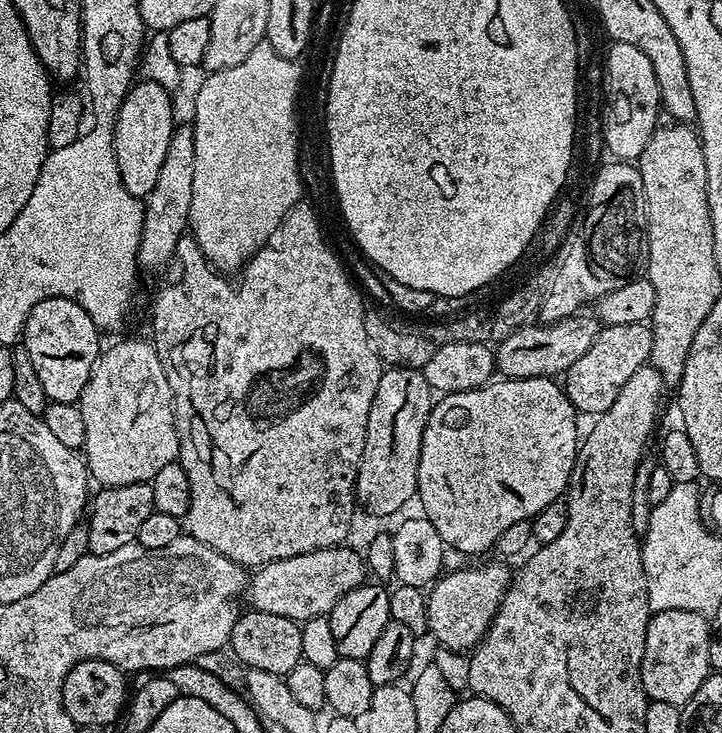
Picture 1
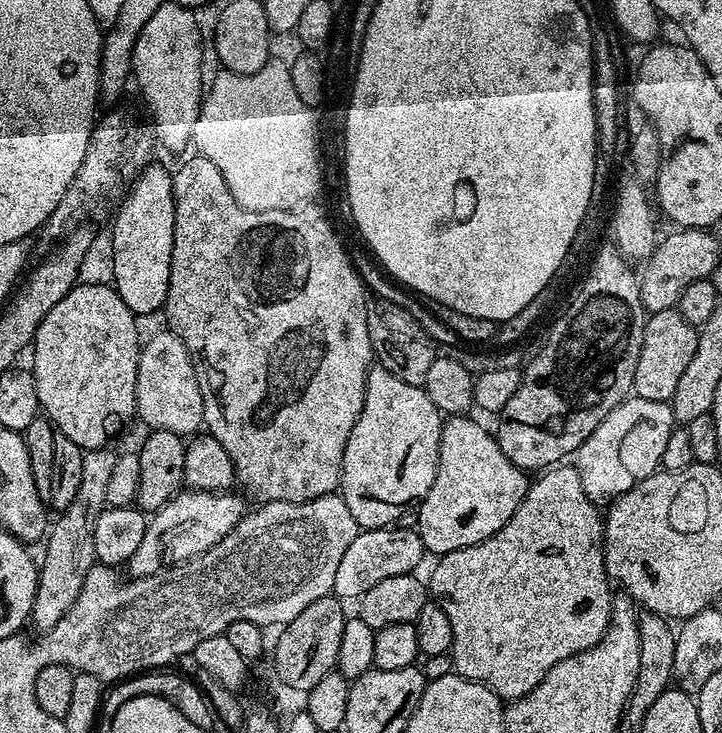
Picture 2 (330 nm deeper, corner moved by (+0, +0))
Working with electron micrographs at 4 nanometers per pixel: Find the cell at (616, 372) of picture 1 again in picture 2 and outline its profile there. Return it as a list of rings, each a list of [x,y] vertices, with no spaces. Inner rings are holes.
[[[676,308],[653,312],[644,321],[642,334],[642,350],[638,354],[638,366],[634,370],[632,390],[635,395],[647,400],[671,401],[674,390],[678,390],[678,382],[686,366],[690,366],[690,358],[698,350],[697,325],[686,322]]]

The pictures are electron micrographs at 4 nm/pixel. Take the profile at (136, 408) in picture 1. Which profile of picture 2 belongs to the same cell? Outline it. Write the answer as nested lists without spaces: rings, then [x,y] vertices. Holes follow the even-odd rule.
[[[161,330],[157,336],[143,341],[138,358],[138,382],[136,383],[136,416],[144,419],[149,429],[170,430],[188,438],[201,431],[204,422],[202,390],[198,386],[192,356],[186,350],[182,338]]]

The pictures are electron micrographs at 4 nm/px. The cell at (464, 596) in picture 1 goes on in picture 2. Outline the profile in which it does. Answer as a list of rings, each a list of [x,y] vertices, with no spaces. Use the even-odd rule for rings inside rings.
[[[564,467],[541,471],[498,534],[439,557],[432,577],[426,580],[431,599],[450,618],[455,671],[467,680],[485,684],[504,702],[530,694],[558,662],[590,650],[606,634],[612,620],[614,584],[608,579],[604,561],[604,516],[596,509],[597,501],[582,490],[578,470]]]

